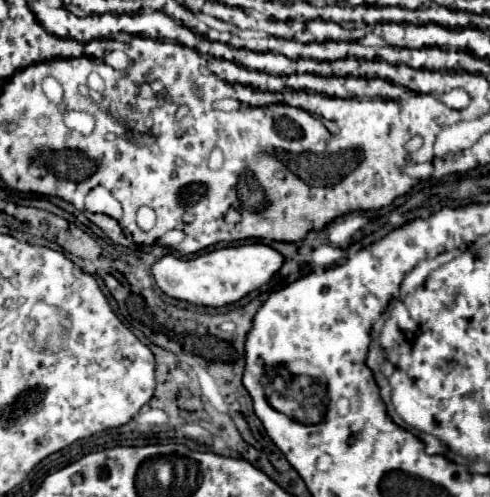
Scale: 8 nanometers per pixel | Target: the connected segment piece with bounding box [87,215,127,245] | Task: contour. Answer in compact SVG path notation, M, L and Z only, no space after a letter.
M87 215L87 217L89 217L89 221L93 221L97 227L101 227L103 233L105 233L113 243L119 243L119 245L125 245L125 243L127 243L127 239L125 239L125 235L123 235L123 229L119 227L117 221L109 219L107 215Z

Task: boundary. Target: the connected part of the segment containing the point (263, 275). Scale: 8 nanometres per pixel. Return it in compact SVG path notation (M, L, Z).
M245 243L235 247L221 247L195 259L179 259L175 255L165 255L153 263L151 273L159 289L169 297L205 307L223 307L243 299L249 291L265 285L281 269L281 265L283 257L269 245Z

